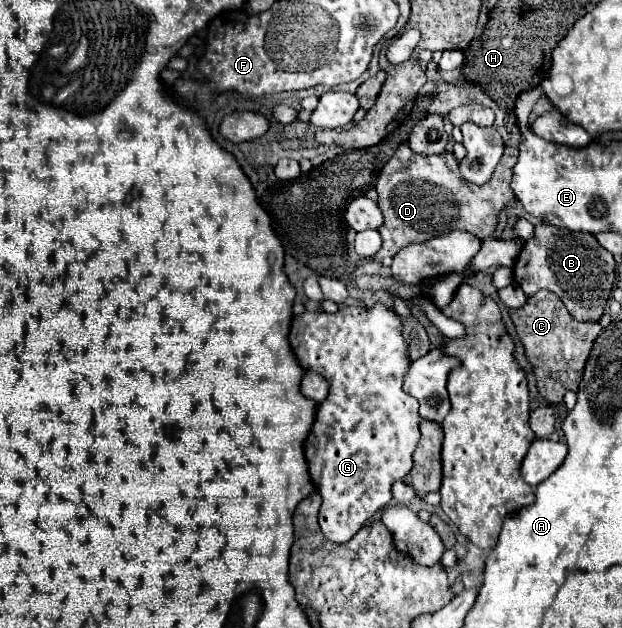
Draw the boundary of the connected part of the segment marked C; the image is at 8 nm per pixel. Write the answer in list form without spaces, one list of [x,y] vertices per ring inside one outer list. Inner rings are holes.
[[[545,289],[529,297],[523,307],[509,309],[509,313],[517,327],[517,335],[525,345],[527,359],[535,369],[539,393],[553,405],[563,403],[567,391],[577,391],[587,357],[603,327],[599,323],[581,323],[573,319],[561,299]]]

